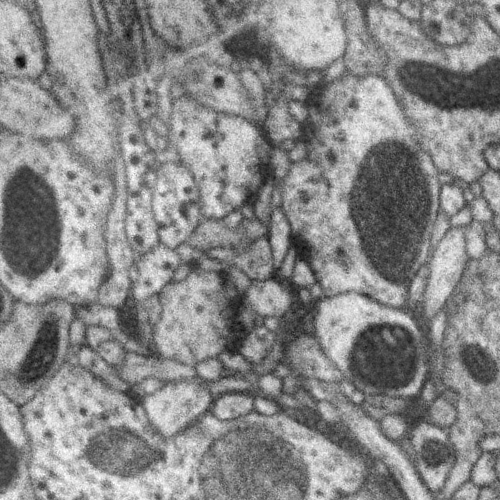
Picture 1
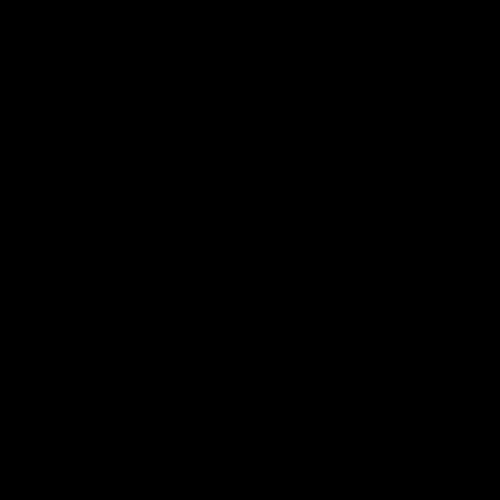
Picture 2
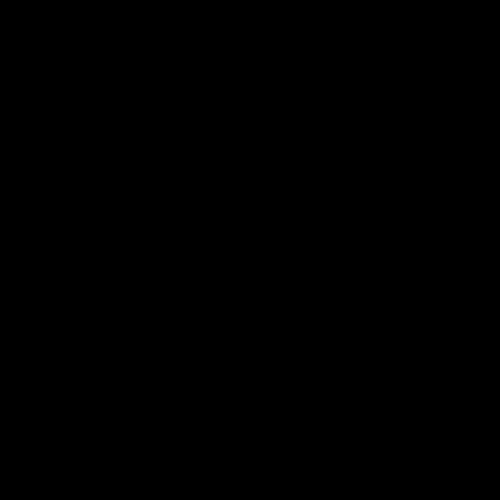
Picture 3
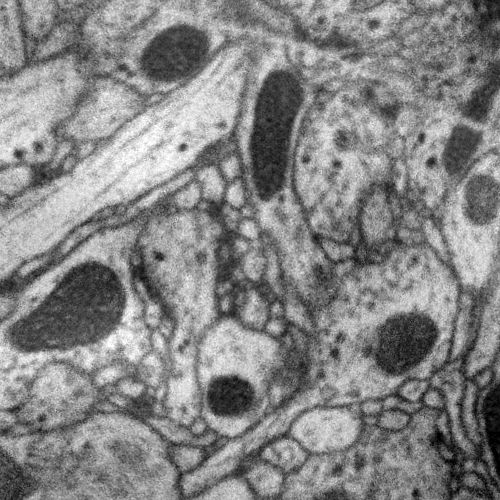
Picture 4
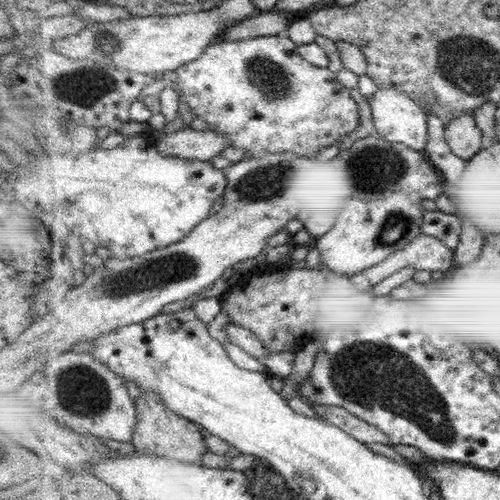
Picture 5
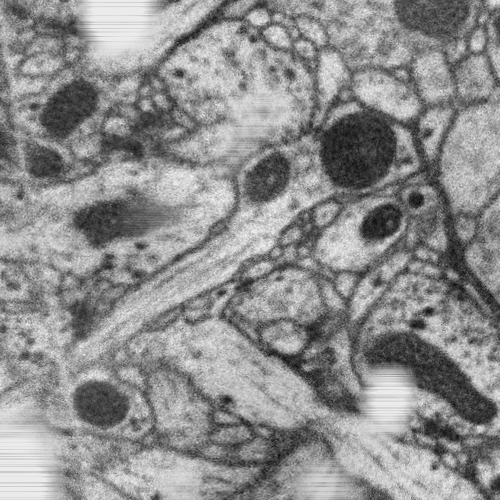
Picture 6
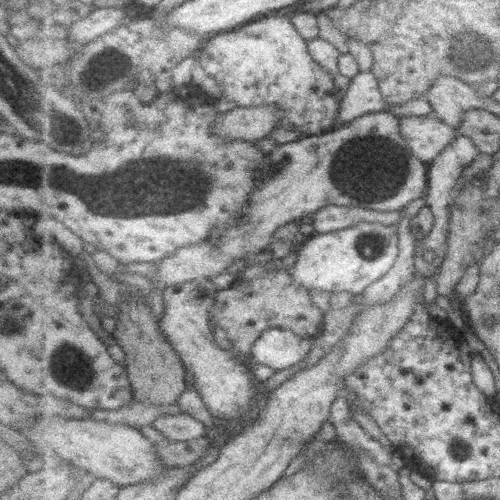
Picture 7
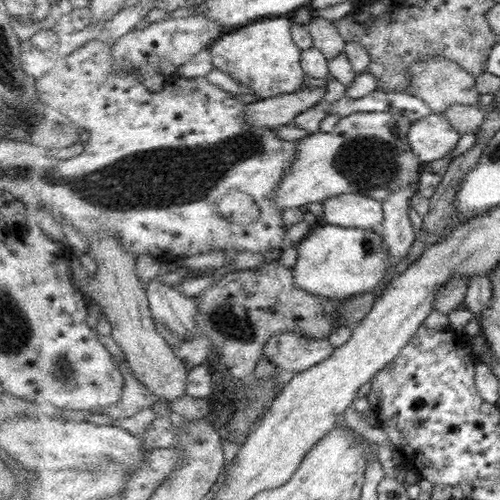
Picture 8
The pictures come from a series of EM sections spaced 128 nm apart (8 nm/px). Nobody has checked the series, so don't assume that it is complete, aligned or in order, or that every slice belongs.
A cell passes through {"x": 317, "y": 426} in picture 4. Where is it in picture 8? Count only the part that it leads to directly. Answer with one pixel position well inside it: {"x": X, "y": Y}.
{"x": 432, "y": 138}

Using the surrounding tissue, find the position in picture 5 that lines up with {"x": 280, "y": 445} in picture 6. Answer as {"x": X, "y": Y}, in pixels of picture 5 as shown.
{"x": 238, "y": 456}

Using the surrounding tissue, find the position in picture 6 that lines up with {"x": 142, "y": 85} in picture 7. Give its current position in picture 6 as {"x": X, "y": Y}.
{"x": 115, "y": 105}

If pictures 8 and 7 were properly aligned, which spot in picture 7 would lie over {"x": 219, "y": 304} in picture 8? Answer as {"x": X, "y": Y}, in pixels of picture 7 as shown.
{"x": 221, "y": 302}

